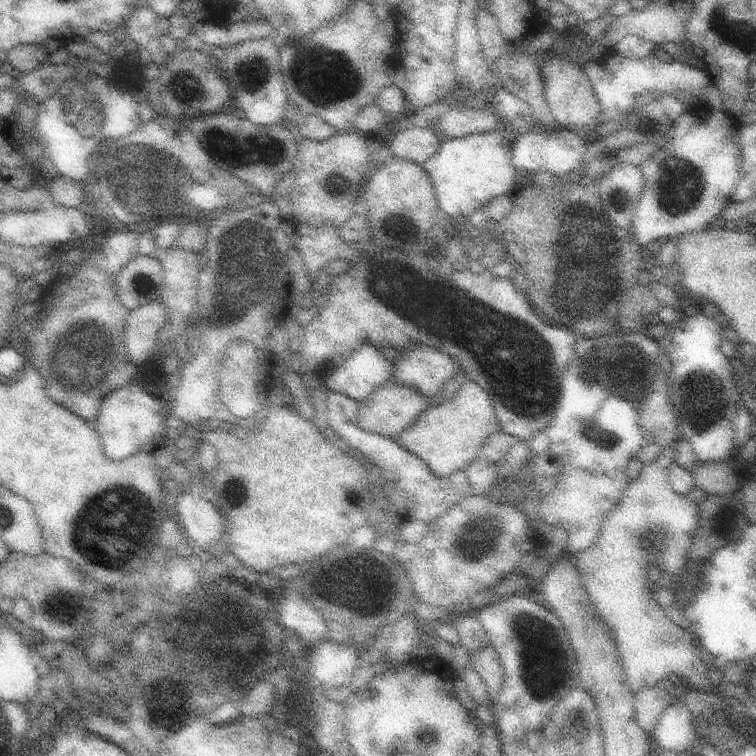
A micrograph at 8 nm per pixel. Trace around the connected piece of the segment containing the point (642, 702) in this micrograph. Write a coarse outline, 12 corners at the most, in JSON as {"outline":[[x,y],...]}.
{"outline":[[665,686],[635,694],[635,718],[653,740],[653,728],[675,698]]}

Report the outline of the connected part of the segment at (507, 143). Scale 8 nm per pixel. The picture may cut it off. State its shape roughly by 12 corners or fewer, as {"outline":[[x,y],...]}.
{"outline":[[517,132],[445,140],[423,162],[439,210],[513,196]]}

